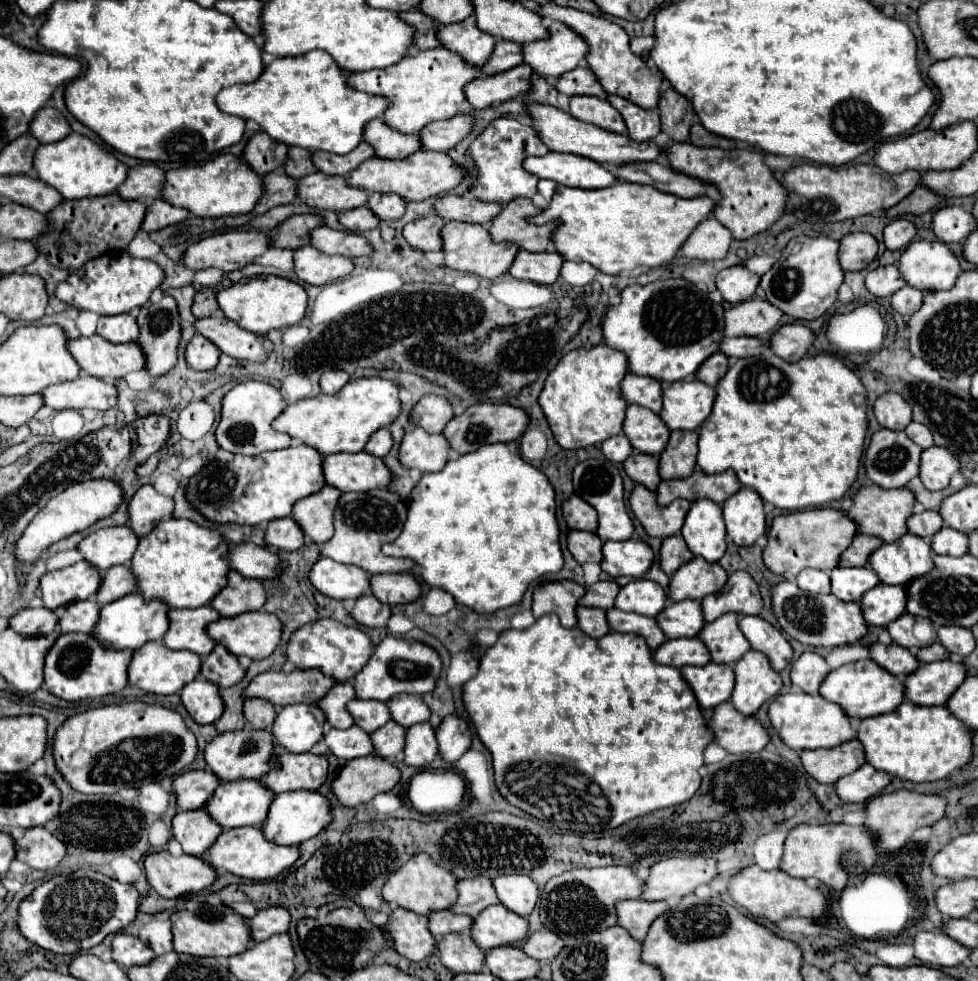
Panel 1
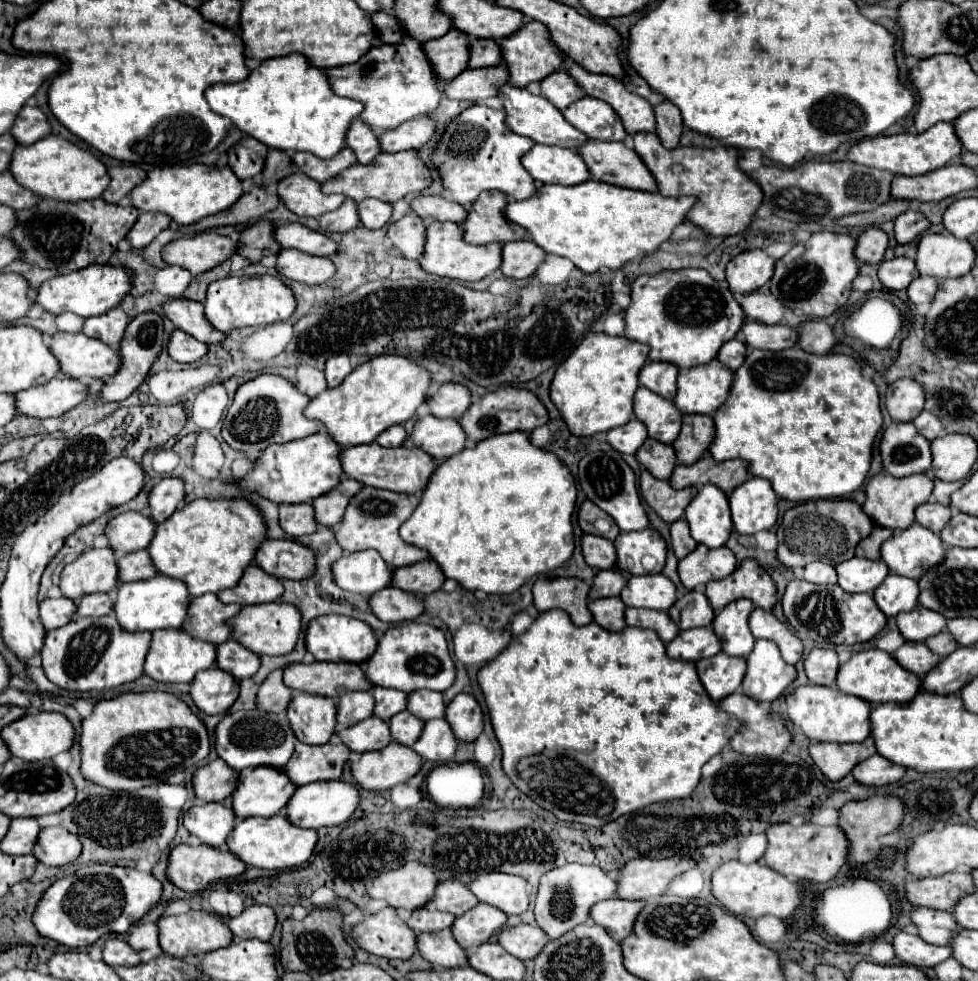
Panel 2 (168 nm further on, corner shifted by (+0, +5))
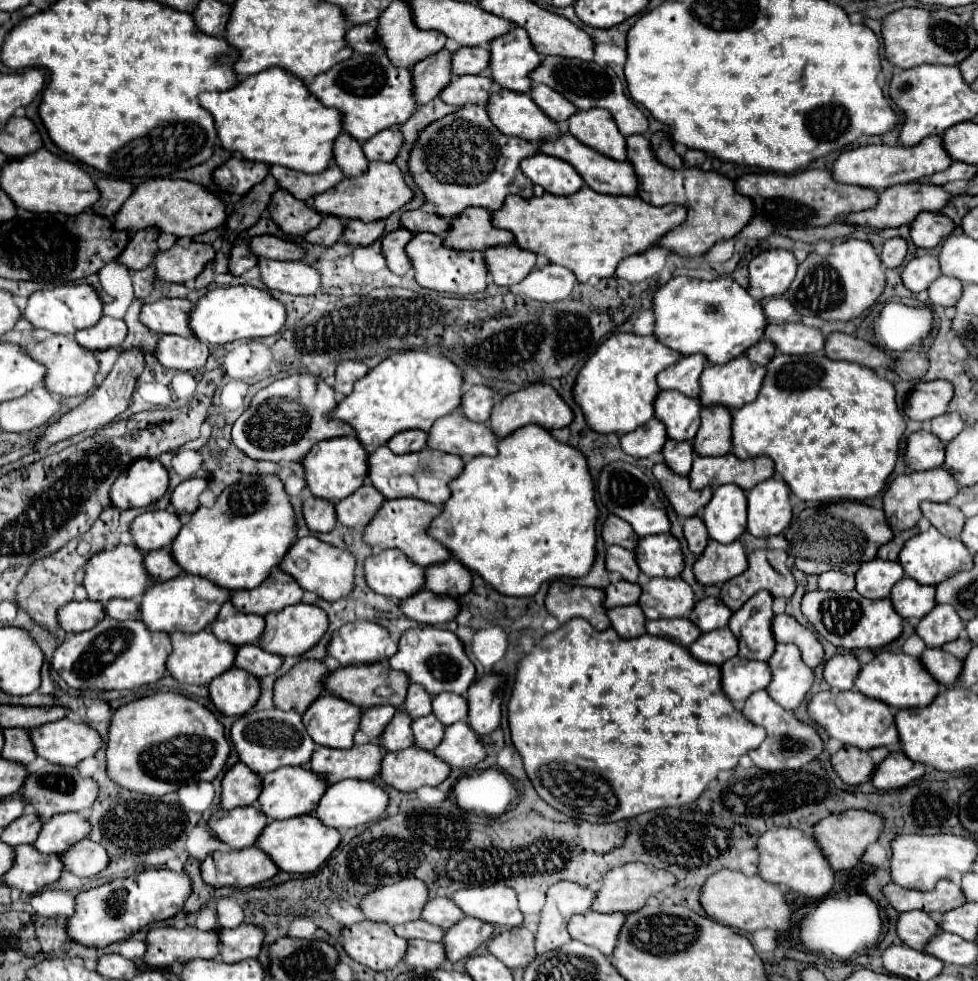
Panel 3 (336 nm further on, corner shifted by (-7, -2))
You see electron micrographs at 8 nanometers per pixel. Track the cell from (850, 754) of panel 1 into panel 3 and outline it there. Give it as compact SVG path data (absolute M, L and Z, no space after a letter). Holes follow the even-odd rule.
M842 746L834 756L832 756L832 766L838 772L838 776L846 784L862 784L868 782L872 772L880 766L880 762L888 756L890 752L886 748L876 748L876 750L860 750L856 746Z

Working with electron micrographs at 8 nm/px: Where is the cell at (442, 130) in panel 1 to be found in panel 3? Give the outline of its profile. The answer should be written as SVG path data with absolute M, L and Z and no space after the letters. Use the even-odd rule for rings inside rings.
M388 128L388 130L372 136L362 150L366 152L368 160L392 162L394 156L398 154L398 150L400 150L400 144L402 144L402 134L398 130Z

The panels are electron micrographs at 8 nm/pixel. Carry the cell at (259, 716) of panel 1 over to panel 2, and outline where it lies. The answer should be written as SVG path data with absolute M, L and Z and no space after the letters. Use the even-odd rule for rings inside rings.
M277 669L261 683L257 691L257 705L267 713L281 713L283 709L287 709L291 697L293 691L283 685L281 669Z

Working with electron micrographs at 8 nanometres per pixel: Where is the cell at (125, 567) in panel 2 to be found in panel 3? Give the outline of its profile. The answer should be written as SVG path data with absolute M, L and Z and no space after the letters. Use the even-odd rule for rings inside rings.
M170 548L148 552L146 558L144 558L144 566L146 566L148 574L154 578L154 582L166 582L170 578L184 574L184 570L172 558Z

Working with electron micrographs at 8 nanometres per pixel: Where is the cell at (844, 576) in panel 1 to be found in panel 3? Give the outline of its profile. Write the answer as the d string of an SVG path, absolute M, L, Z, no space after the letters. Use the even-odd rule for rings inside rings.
M874 558L856 572L856 590L866 598L888 598L892 586L904 578L900 562Z

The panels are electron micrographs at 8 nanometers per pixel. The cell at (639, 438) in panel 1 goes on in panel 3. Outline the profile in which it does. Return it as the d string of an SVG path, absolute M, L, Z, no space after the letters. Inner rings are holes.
M662 390L654 402L654 416L666 424L668 438L692 440L700 428L700 400Z

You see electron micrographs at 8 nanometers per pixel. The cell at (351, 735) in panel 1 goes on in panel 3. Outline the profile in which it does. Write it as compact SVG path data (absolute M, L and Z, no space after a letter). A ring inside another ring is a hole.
M398 710L396 716L392 718L392 724L388 724L388 728L384 730L384 736L380 736L380 744L384 750L402 750L414 744L414 734L412 734L412 718L408 716L406 710Z

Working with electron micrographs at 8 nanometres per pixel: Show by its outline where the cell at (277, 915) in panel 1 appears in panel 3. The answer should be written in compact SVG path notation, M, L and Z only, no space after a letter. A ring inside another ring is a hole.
M242 924L234 930L222 928L218 932L218 938L220 938L218 960L226 964L234 964L248 958L256 958L260 954L264 930L254 924Z

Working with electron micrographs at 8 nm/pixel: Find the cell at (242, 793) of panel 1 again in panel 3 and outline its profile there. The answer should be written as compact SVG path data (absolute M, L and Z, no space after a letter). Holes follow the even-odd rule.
M284 766L284 768L278 768L276 772L270 772L264 776L264 788L262 788L258 802L262 806L262 812L270 820L284 820L284 818L316 812L318 802L324 796L326 788L328 788L326 776L320 776L304 766Z

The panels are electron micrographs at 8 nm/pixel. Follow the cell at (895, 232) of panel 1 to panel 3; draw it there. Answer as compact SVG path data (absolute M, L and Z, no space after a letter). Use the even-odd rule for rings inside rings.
M922 212L922 216L910 224L910 238L918 248L934 248L942 238L950 236L954 228L956 226L948 216L940 212Z

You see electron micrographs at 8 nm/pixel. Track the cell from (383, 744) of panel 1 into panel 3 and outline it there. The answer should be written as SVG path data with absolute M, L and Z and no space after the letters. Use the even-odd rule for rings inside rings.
M428 714L424 718L416 718L412 722L412 730L414 730L414 736L416 736L416 746L418 748L434 750L444 738L446 726L434 714Z

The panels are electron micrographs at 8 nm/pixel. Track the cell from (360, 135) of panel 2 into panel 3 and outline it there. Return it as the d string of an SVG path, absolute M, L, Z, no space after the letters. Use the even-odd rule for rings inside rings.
M340 134L334 140L334 162L338 164L338 168L342 170L344 176L352 178L352 176L360 176L368 170L368 160L364 158L362 152L362 144L358 140L354 140L348 134Z

